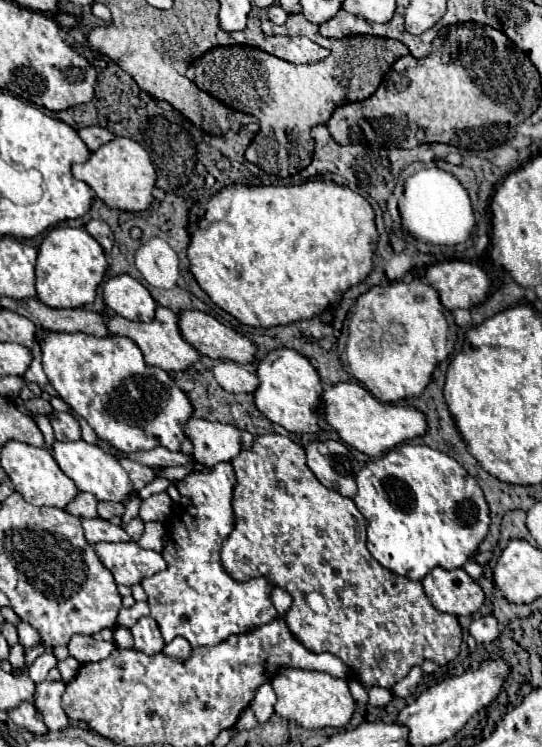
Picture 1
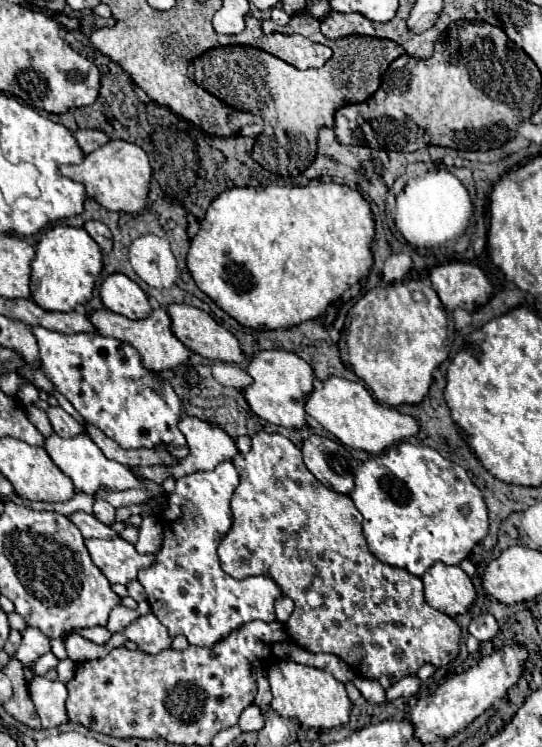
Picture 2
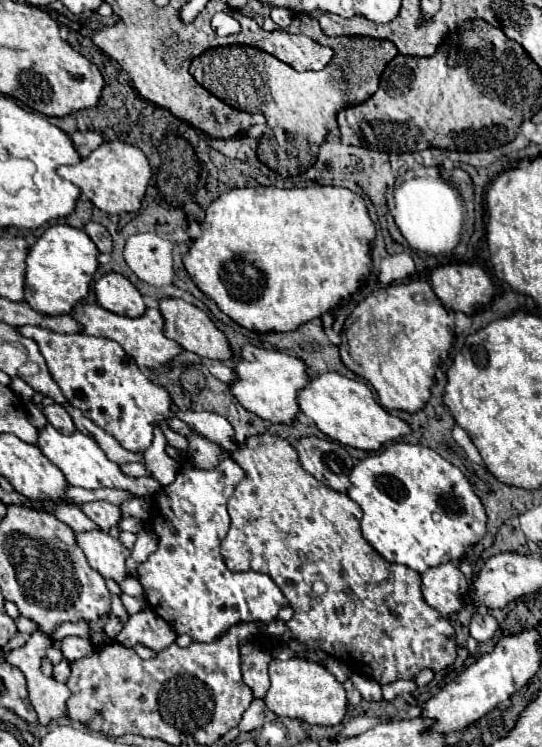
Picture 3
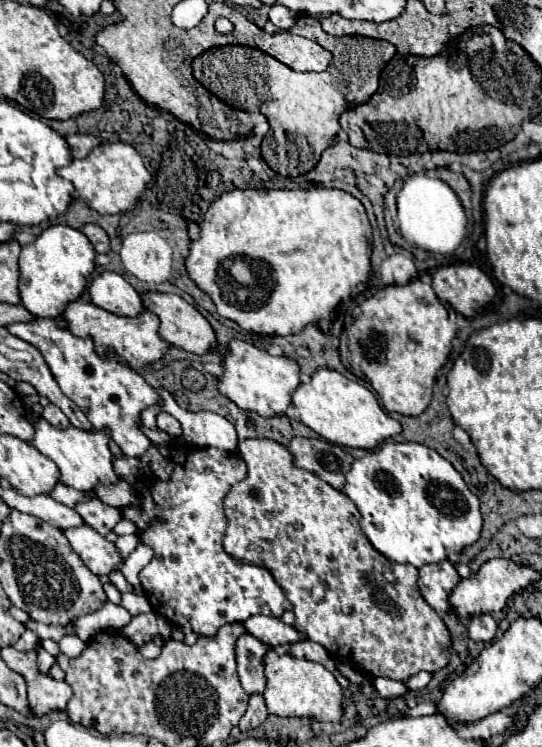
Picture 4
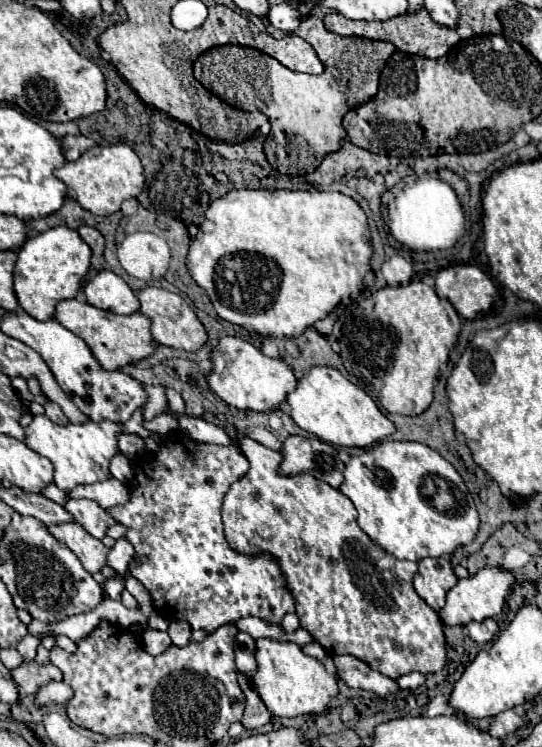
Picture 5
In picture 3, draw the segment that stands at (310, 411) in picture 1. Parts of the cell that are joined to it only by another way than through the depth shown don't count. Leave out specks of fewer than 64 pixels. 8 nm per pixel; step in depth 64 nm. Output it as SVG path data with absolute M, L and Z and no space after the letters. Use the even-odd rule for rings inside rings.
M244 346L242 358L236 362L234 370L236 382L230 384L230 390L246 410L268 422L292 424L296 420L296 416L300 414L296 398L298 392L308 384L306 364L300 358L278 350Z

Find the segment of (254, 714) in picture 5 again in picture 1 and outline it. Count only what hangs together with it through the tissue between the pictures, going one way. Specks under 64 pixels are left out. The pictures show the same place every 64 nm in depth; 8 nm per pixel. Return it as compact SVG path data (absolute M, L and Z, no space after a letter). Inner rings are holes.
M246 708L246 710L242 712L242 716L238 718L238 724L236 724L236 728L238 728L238 730L250 730L250 728L254 728L256 724L258 724L258 720L256 720L254 712L252 712L250 708Z

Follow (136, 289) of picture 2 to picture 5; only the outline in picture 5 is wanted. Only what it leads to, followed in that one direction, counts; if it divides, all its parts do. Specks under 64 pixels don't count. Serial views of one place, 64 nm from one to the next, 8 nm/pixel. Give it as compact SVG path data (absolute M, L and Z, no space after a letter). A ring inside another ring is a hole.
M108 270L98 272L90 282L86 282L84 294L92 306L114 314L136 314L140 310L140 302L132 288Z

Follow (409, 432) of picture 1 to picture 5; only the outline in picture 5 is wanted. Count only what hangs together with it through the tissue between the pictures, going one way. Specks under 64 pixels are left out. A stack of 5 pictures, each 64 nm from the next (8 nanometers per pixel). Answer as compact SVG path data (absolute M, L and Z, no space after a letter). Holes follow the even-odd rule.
M314 366L306 372L304 378L298 380L296 390L288 394L286 402L292 406L290 416L300 428L336 446L368 448L396 430L394 422L380 412L376 402L362 388L330 366Z

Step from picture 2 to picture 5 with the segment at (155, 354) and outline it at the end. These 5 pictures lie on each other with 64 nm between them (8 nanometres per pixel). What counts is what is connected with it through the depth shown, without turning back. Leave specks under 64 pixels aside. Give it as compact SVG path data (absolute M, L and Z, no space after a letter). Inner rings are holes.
M72 298L72 300L62 300L58 304L54 320L58 320L72 334L80 336L90 346L92 354L102 364L102 368L106 368L106 370L124 368L128 364L134 364L138 360L148 358L156 352L156 342L150 334L152 322L140 312L136 312L132 316L118 316L112 312L94 308L88 302L80 302L80 300Z

